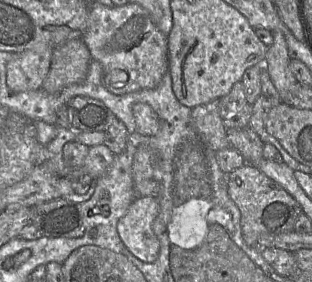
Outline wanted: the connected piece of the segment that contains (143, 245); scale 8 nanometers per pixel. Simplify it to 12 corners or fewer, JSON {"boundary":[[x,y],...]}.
{"boundary":[[138,196],[117,223],[121,241],[153,263],[158,198]]}

